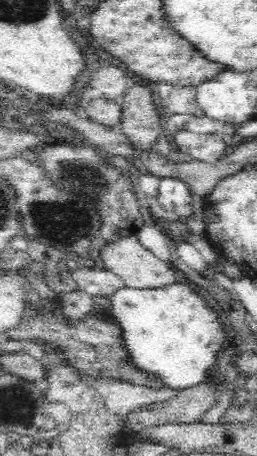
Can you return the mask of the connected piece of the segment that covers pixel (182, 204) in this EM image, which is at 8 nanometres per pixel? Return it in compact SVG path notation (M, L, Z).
M168 176L160 180L157 196L160 205L166 207L166 210L176 213L184 220L187 220L194 212L193 195L194 193L190 191L183 180Z

